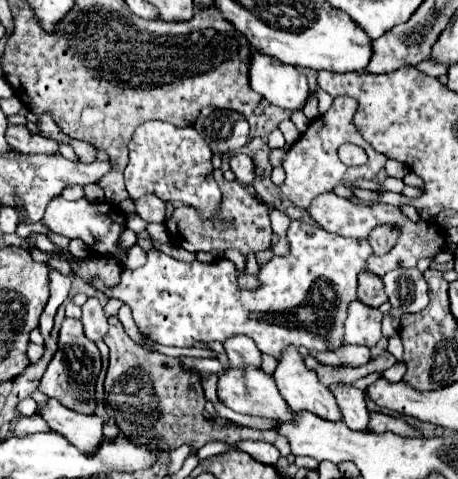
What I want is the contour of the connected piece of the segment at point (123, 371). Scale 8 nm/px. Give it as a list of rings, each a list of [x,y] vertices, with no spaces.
[[[116,316],[108,318],[108,324],[110,324],[110,330],[104,336],[104,342],[110,348],[110,366],[108,366],[106,380],[104,380],[106,414],[108,416],[114,414],[112,418],[118,424],[118,388],[140,388],[132,394],[124,392],[126,408],[142,410],[142,412],[160,412],[162,414],[162,418],[156,426],[118,426],[124,436],[140,440],[140,444],[156,442],[160,452],[170,452],[170,450],[174,450],[182,444],[188,444],[192,450],[198,450],[206,442],[212,442],[212,440],[220,440],[220,442],[226,442],[226,444],[236,444],[236,442],[242,442],[242,440],[264,440],[264,442],[274,444],[282,456],[290,454],[288,440],[282,438],[274,430],[264,430],[262,432],[262,430],[240,426],[236,422],[220,424],[216,418],[212,418],[212,420],[204,418],[206,398],[204,398],[204,390],[202,390],[202,384],[200,384],[198,376],[192,376],[192,374],[184,372],[176,358],[158,354],[158,352],[148,352],[146,348],[138,346],[126,334],[122,322]]]

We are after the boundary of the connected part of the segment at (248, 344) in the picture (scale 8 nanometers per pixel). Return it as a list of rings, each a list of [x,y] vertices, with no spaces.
[[[232,336],[230,340],[224,342],[224,350],[228,354],[230,366],[242,366],[242,364],[260,366],[260,352],[248,336]]]

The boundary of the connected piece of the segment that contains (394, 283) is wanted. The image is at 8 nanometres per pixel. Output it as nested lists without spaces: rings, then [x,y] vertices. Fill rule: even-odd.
[[[398,268],[384,276],[384,288],[394,308],[420,312],[428,306],[428,286],[418,268]]]

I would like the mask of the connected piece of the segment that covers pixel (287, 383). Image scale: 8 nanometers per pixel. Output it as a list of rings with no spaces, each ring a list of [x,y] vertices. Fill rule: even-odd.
[[[290,346],[290,348],[284,348],[282,354],[280,354],[280,360],[278,360],[278,366],[276,366],[276,372],[274,372],[274,378],[276,378],[276,386],[282,394],[282,398],[286,400],[286,404],[290,406],[290,410],[308,410],[324,420],[342,420],[342,414],[340,414],[340,408],[332,396],[332,392],[320,384],[318,376],[314,370],[310,370],[304,362],[304,356],[300,354],[298,348]]]

